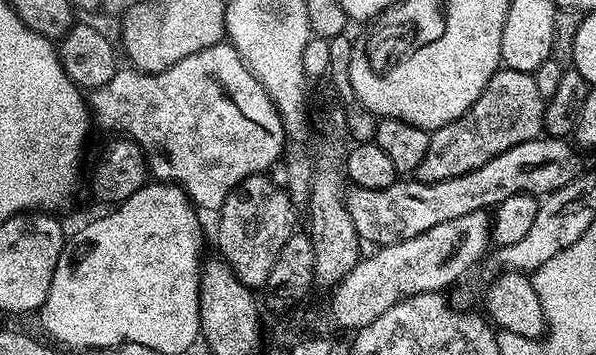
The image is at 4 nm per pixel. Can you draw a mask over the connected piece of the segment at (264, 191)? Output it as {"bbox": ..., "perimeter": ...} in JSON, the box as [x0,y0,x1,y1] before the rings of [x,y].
{"bbox":[216,176,296,291],"perimeter":[[[271,176],[248,177],[233,189],[227,206],[218,211],[220,226],[216,229],[216,245],[220,248],[219,256],[243,285],[253,291],[259,290],[259,285],[267,286],[278,251],[292,237],[296,215],[290,198]]]}

